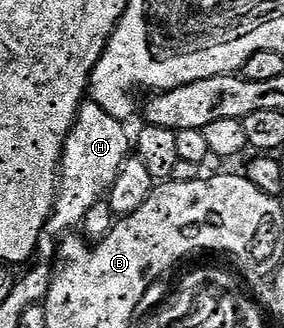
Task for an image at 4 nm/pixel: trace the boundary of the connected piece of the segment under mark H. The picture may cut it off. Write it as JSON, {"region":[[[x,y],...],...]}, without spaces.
{"region":[[[87,101],[80,107],[75,125],[71,127],[63,146],[55,204],[35,246],[38,260],[52,260],[58,252],[59,240],[66,238],[74,228],[82,226],[89,209],[109,193],[131,153],[131,135],[129,139],[124,127],[122,120],[105,113],[96,103]]]}

